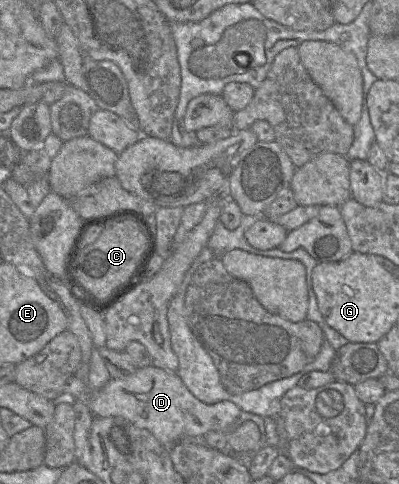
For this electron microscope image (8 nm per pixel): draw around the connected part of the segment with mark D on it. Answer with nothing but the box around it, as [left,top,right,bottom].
[63,365,242,447]

